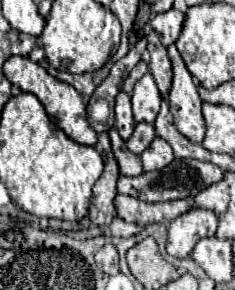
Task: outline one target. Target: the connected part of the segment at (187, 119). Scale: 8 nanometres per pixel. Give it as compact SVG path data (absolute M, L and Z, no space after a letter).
M174 44L168 46L168 56L172 60L172 70L174 70L174 80L170 90L170 114L174 116L180 134L184 134L190 142L202 144L204 116L202 116L202 100L198 96L198 88Z

